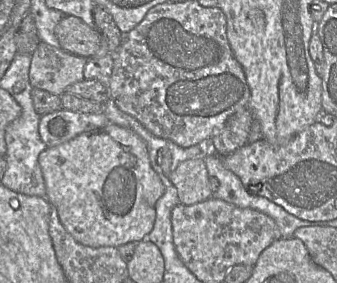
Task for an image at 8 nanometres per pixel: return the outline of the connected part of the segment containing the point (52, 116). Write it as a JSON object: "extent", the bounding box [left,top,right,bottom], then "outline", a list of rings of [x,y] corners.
{"extent":[39,109,110,147],"outline":[[[60,109],[40,116],[39,136],[47,147],[53,147],[68,142],[83,132],[105,127],[110,121],[104,113],[87,114]]]}

